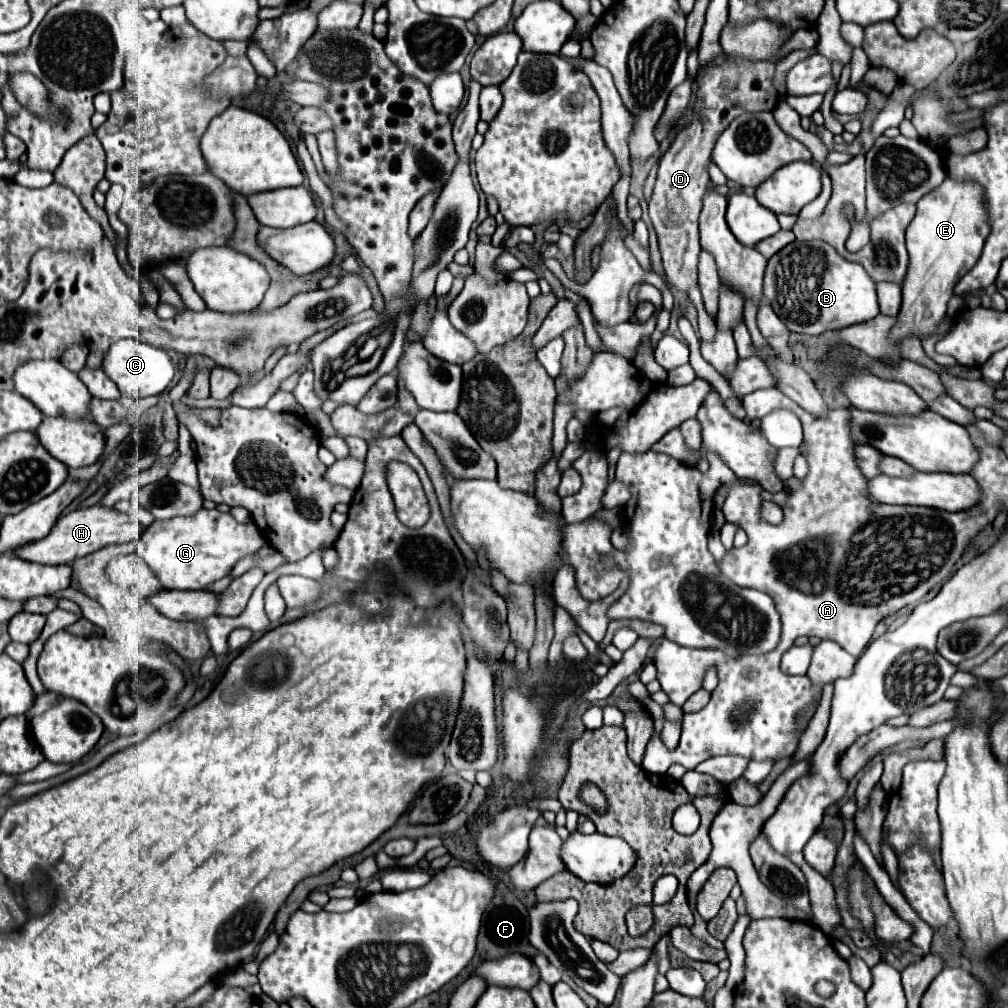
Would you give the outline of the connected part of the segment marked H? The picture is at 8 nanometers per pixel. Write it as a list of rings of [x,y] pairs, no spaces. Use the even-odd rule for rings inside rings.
[[[89,506],[89,508],[77,508],[69,512],[67,516],[61,516],[51,532],[35,542],[23,544],[15,550],[11,550],[13,556],[35,562],[35,564],[49,564],[49,566],[59,566],[59,564],[73,564],[77,558],[83,558],[87,554],[97,552],[105,544],[119,544],[119,542],[129,542],[141,536],[145,528],[139,522],[133,522],[125,514],[113,510],[113,508],[103,508],[103,506]]]

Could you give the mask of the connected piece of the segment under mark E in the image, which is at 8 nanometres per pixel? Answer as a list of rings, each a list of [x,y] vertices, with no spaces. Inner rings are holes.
[[[947,178],[941,188],[935,188],[917,202],[917,214],[907,226],[909,272],[903,282],[903,304],[897,326],[891,332],[893,338],[903,338],[907,334],[921,336],[937,328],[937,320],[943,320],[947,312],[947,302],[953,296],[955,284],[981,256],[987,234],[987,206],[979,184],[953,182]]]

